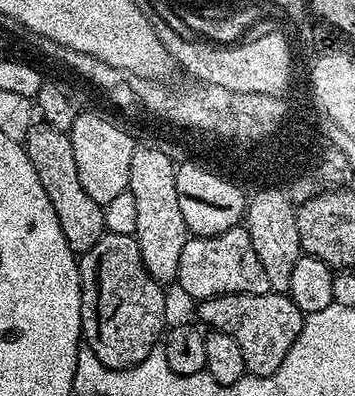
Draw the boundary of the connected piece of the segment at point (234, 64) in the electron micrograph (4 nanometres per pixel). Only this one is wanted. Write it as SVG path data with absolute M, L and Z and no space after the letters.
M167 30L167 46L170 47L172 63L179 66L191 78L196 78L196 83L225 88L234 94L262 94L264 90L283 91L287 81L287 47L283 39L272 35L269 38L260 39L259 42L251 43L240 50L228 50L226 48L213 48L211 46L187 46L187 42L179 42L171 30Z

